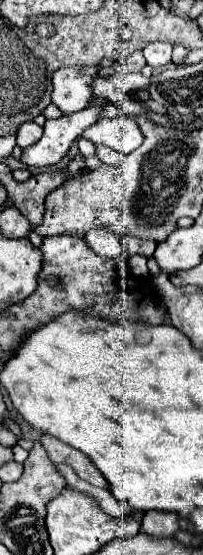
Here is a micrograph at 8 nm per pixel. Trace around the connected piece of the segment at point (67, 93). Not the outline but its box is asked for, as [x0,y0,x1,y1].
[52,66,98,114]

